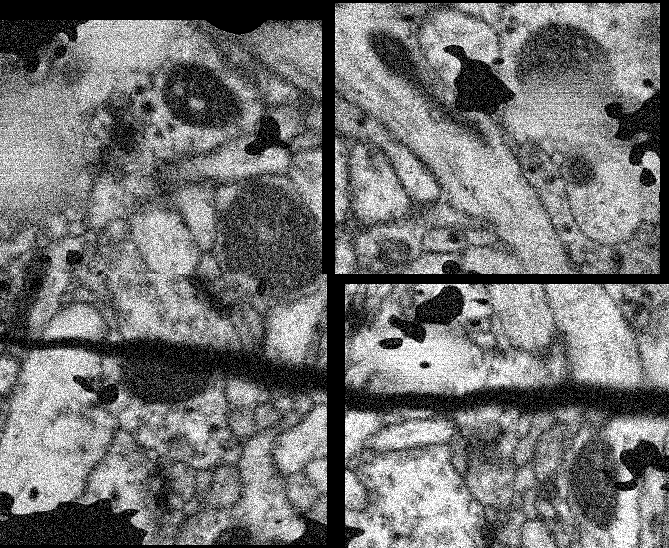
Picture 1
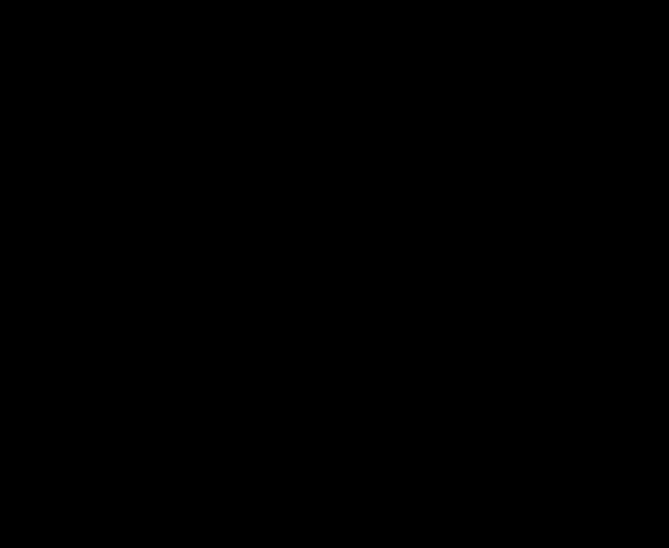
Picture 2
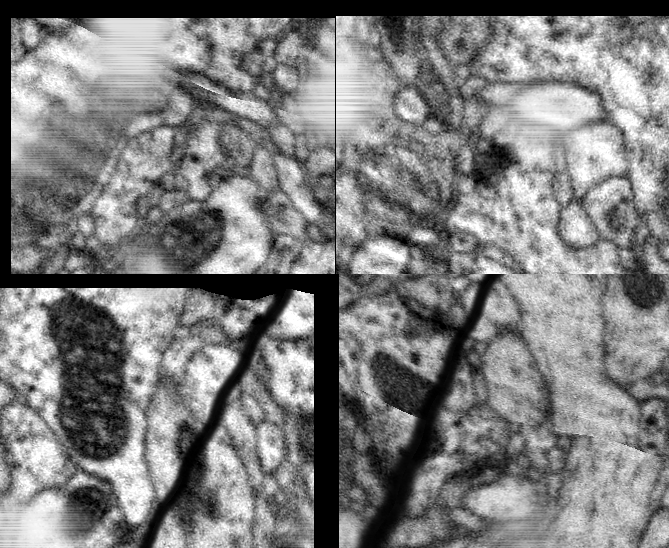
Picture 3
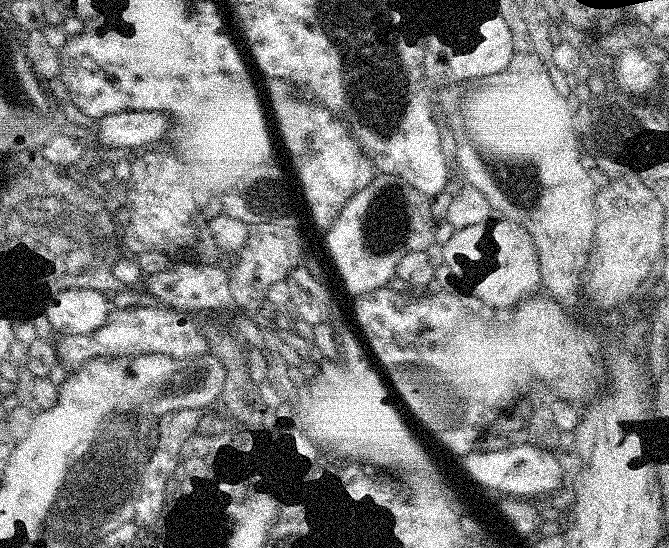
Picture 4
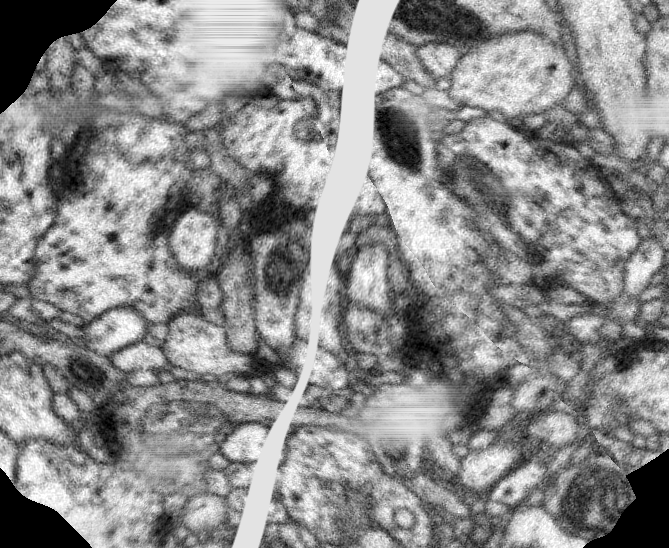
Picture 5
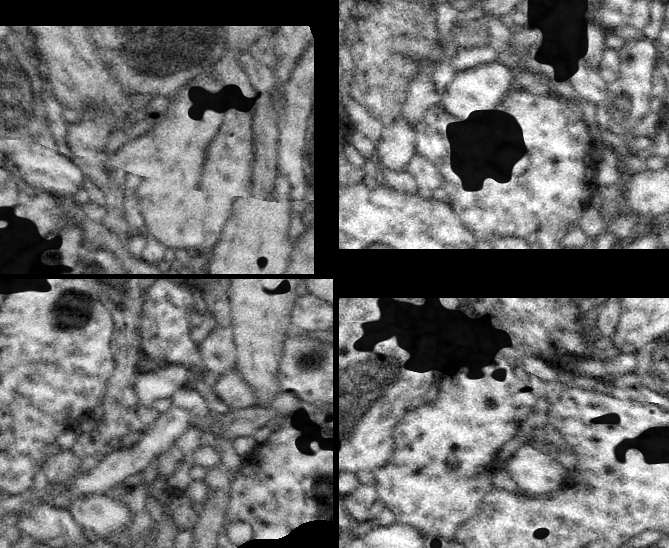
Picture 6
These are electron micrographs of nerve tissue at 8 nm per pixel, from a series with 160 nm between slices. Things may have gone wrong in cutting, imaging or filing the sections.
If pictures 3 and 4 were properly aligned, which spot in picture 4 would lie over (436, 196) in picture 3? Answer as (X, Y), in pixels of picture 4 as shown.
(91, 234)

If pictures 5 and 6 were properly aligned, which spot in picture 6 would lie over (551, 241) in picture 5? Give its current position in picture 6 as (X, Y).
(145, 348)

